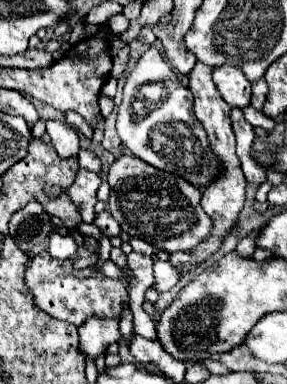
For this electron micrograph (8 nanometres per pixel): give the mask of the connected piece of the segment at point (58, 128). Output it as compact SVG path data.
M47 120L47 132L49 132L51 144L55 146L59 156L69 158L79 152L79 134L71 126L67 126L63 122Z

